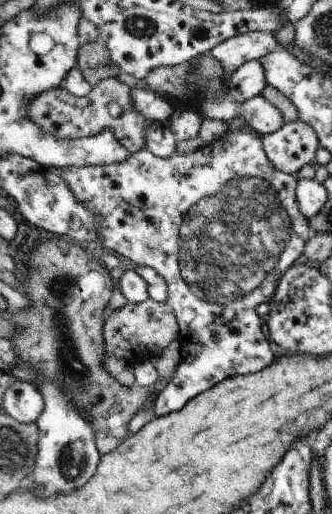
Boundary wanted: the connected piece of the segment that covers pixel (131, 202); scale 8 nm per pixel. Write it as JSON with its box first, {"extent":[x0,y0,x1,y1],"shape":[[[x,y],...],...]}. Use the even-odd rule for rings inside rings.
{"extent":[54,117,311,418],"shape":[[[236,117],[236,119],[229,122],[229,130],[220,139],[204,144],[203,147],[193,153],[180,155],[180,153],[174,152],[170,157],[160,158],[144,148],[139,152],[130,154],[130,159],[126,159],[122,163],[116,163],[116,165],[100,165],[100,167],[98,165],[96,167],[92,167],[92,165],[90,167],[64,166],[63,169],[54,169],[66,181],[66,185],[70,187],[76,201],[80,205],[84,205],[88,211],[92,211],[94,217],[98,219],[98,223],[100,223],[98,241],[106,249],[114,251],[116,255],[120,255],[124,259],[130,259],[136,265],[150,266],[156,273],[160,273],[166,279],[166,285],[168,285],[166,303],[175,311],[175,317],[179,322],[180,336],[178,339],[180,340],[181,360],[174,372],[174,377],[155,398],[153,403],[154,418],[166,417],[171,413],[176,413],[176,411],[180,411],[186,404],[190,403],[191,400],[194,400],[196,396],[207,392],[224,380],[234,376],[262,371],[268,365],[272,365],[274,361],[270,341],[262,333],[260,317],[256,315],[256,307],[260,303],[269,303],[272,296],[275,295],[274,289],[278,287],[279,281],[292,267],[292,263],[302,258],[304,248],[311,238],[307,218],[304,217],[303,213],[300,213],[298,198],[295,195],[299,183],[298,178],[293,174],[281,172],[272,165],[260,137],[262,137],[262,133],[256,131],[244,119]]]}

